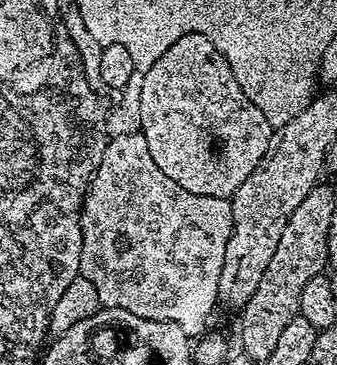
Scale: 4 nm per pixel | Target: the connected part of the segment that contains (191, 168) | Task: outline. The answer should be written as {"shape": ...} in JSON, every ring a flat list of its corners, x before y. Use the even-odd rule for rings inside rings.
{"shape":[[188,33,174,38,145,69,145,76,139,80,137,117,139,133,144,137,149,150,149,160,187,193,232,196,237,186,255,169,259,158,262,120,257,112,250,107,248,99,227,82,222,64,214,58,210,48]]}

